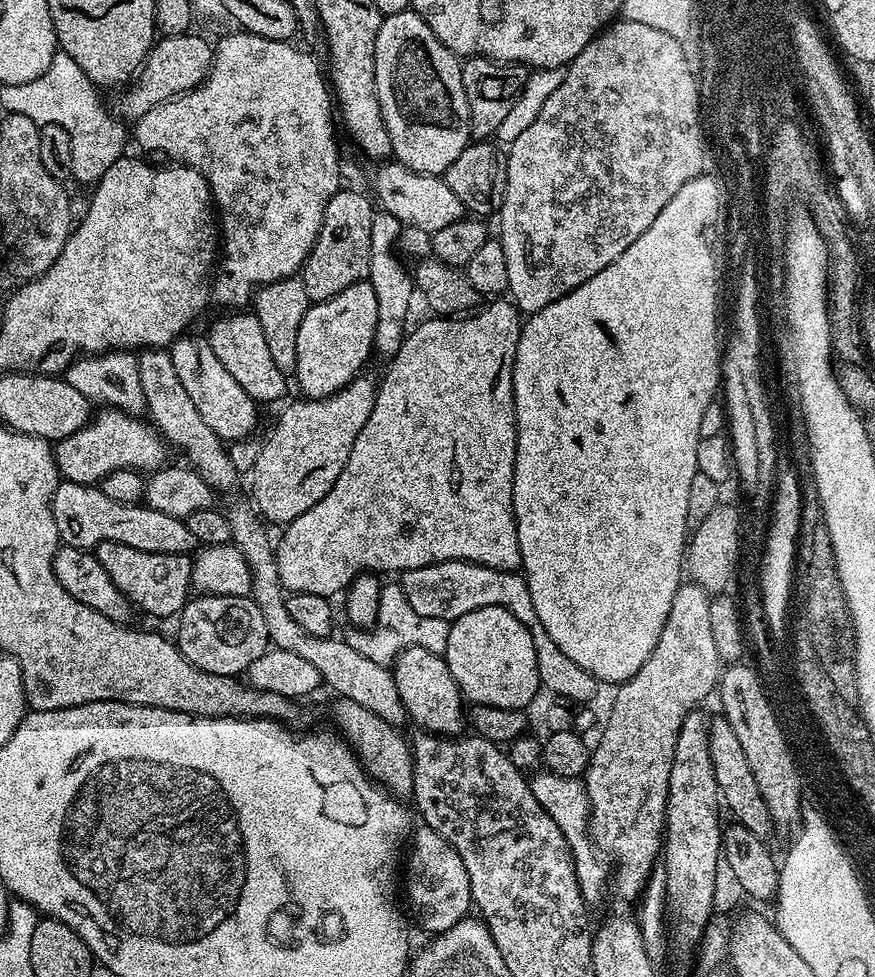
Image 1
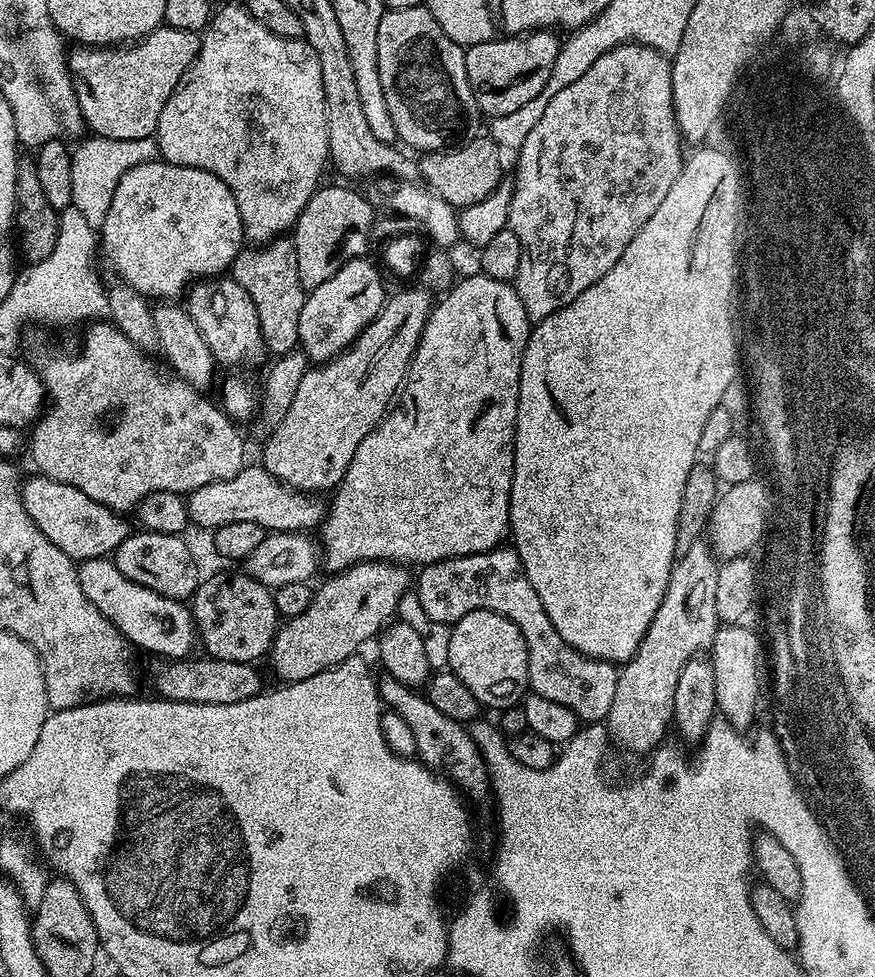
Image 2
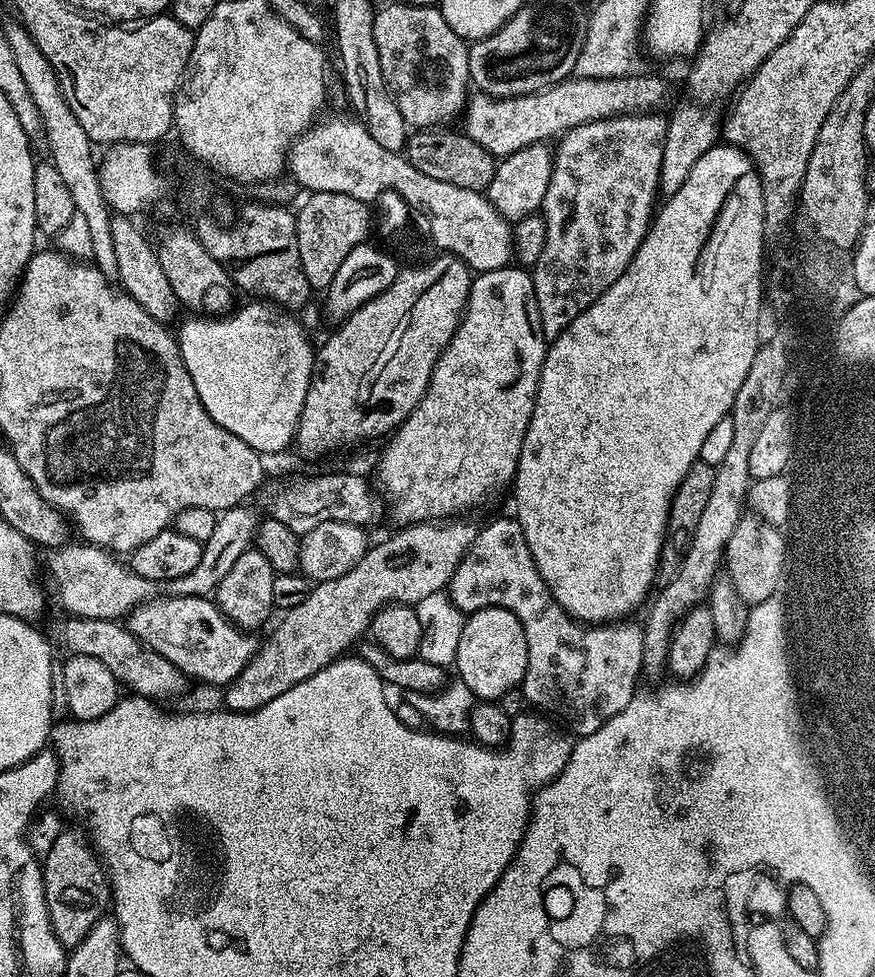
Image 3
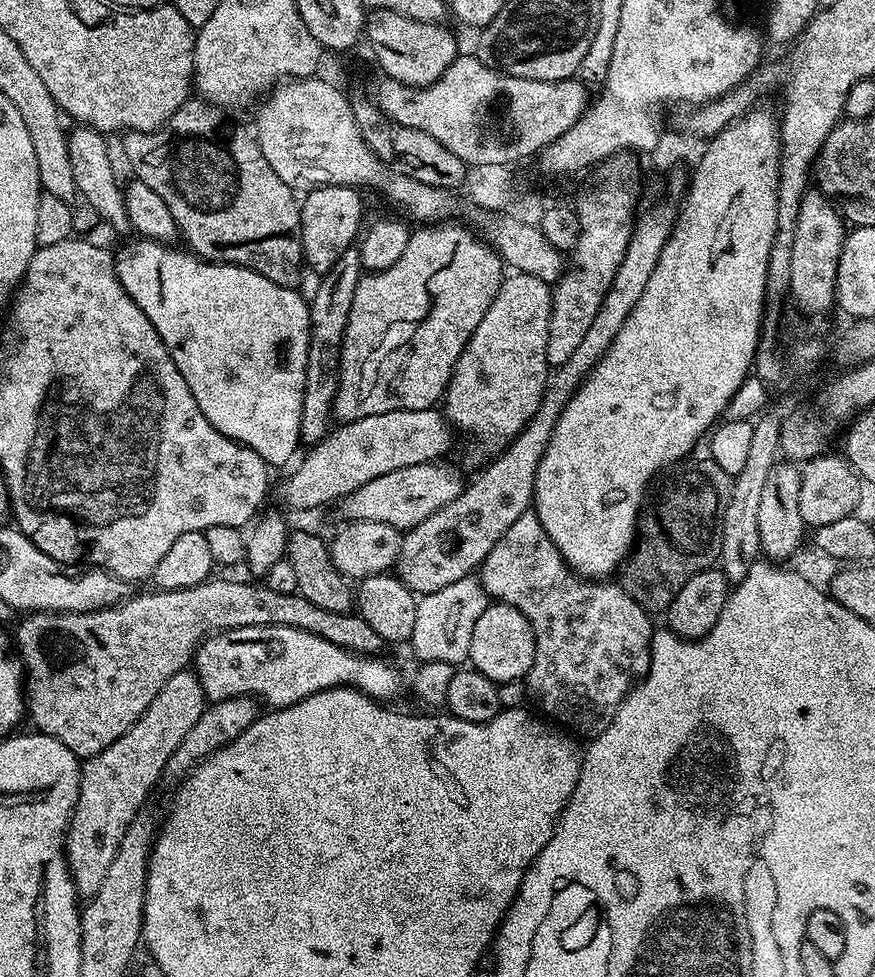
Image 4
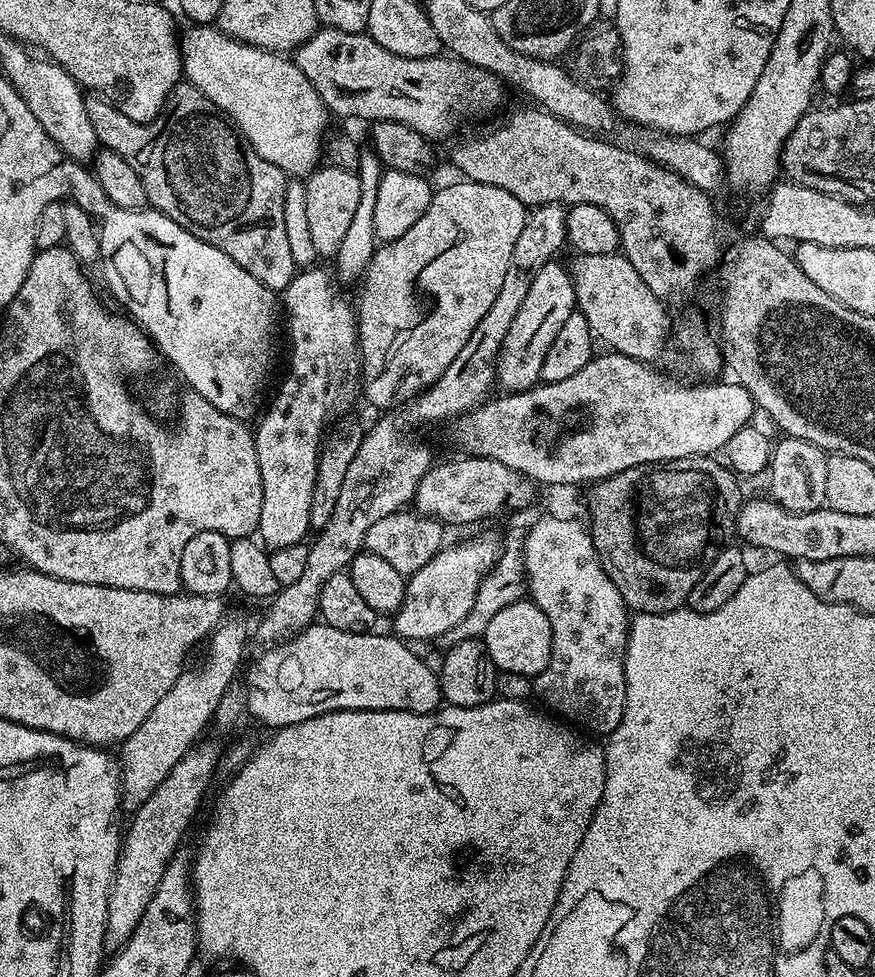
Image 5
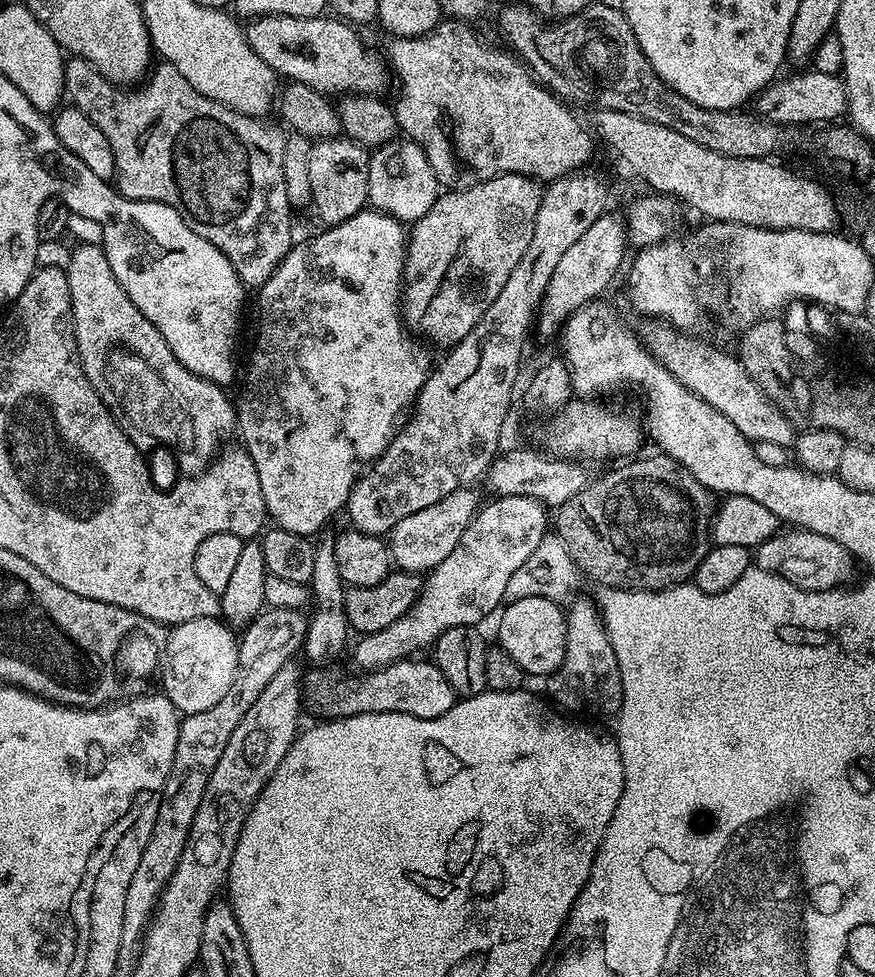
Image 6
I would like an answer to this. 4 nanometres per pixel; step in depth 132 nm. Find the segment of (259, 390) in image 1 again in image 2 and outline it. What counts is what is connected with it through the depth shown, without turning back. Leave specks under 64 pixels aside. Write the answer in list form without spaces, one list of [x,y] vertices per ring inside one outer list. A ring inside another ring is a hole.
[[[209,278],[187,289],[186,307],[190,318],[202,330],[206,346],[210,346],[212,359],[220,364],[256,364],[266,356],[264,335],[258,322],[258,310],[250,302],[250,294],[231,278]],[[204,292],[212,292],[204,296]]]

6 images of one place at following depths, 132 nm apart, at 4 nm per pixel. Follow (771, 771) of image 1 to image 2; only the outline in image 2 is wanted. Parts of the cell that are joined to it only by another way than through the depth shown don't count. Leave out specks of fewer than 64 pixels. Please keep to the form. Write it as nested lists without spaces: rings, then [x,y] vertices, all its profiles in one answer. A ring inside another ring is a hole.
[[[743,623],[717,628],[710,649],[714,666],[714,690],[719,715],[734,728],[748,730],[756,716],[756,695],[760,692],[760,640]]]

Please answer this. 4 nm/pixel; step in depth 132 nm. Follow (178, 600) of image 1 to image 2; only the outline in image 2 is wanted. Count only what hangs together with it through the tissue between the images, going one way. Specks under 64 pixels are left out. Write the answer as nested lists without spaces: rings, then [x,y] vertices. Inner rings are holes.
[[[147,530],[133,531],[116,547],[114,559],[118,570],[130,578],[130,582],[138,582],[138,586],[146,586],[146,590],[154,590],[166,598],[187,601],[200,585],[202,573],[192,557],[192,548],[184,541],[183,535],[171,536]]]

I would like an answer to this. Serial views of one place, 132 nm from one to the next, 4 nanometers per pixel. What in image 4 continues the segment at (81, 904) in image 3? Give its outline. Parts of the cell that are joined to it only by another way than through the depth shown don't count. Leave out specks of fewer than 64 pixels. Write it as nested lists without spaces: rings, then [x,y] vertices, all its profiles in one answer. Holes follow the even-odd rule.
[[[185,670],[174,674],[169,682],[166,682],[154,701],[146,708],[138,722],[134,724],[124,735],[120,735],[117,742],[111,743],[106,750],[87,757],[81,763],[78,802],[72,810],[71,822],[68,825],[68,833],[65,836],[65,856],[68,868],[72,872],[76,891],[81,897],[91,898],[98,894],[98,887],[106,878],[110,865],[114,862],[114,856],[118,852],[125,832],[139,815],[138,810],[145,802],[154,784],[161,774],[167,769],[168,760],[174,750],[181,745],[182,739],[190,732],[191,727],[198,722],[208,705],[208,699],[195,673]]]

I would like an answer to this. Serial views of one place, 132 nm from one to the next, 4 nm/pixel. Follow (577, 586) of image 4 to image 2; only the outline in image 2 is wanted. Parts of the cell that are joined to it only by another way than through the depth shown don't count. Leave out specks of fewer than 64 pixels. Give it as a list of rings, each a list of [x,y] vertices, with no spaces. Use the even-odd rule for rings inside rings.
[[[501,546],[482,554],[440,560],[437,564],[423,565],[419,572],[414,591],[418,602],[422,602],[422,610],[434,622],[451,626],[479,608],[508,616],[526,642],[529,689],[537,696],[550,698],[550,702],[558,702],[558,706],[566,706],[566,710],[574,710],[577,721],[607,721],[610,706],[614,706],[614,694],[618,694],[617,665],[574,650],[554,630],[554,622],[550,622],[550,614],[542,607],[542,598],[534,594],[534,586],[526,578],[515,547]]]

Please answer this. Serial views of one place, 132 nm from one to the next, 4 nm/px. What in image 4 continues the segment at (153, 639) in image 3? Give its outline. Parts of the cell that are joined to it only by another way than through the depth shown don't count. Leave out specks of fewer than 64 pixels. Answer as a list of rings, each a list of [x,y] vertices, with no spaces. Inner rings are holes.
[[[242,626],[214,632],[196,650],[194,673],[209,701],[250,696],[268,703],[269,709],[302,702],[327,688],[357,688],[377,702],[388,699],[400,688],[400,672],[379,655],[359,656],[334,646],[318,634],[290,626]]]

